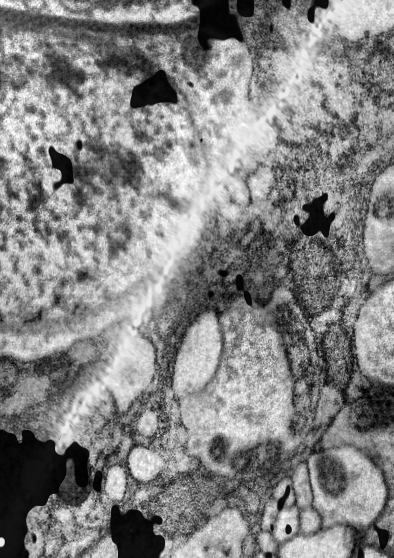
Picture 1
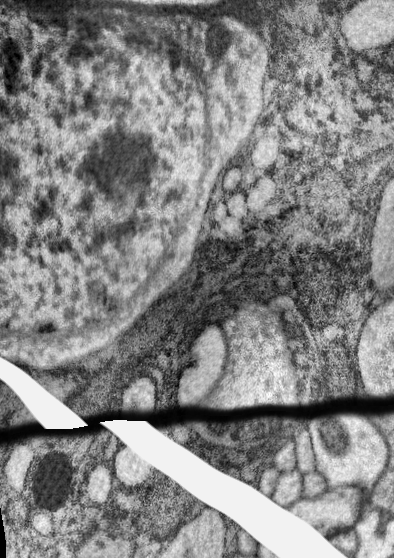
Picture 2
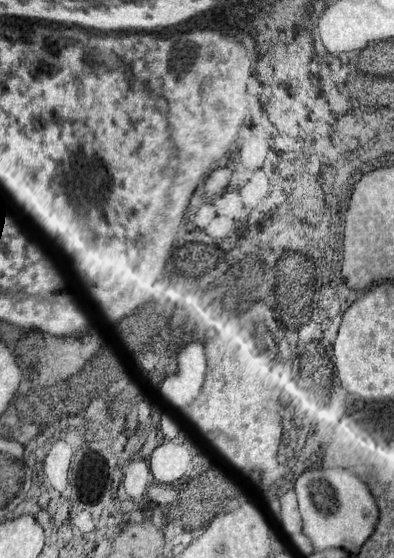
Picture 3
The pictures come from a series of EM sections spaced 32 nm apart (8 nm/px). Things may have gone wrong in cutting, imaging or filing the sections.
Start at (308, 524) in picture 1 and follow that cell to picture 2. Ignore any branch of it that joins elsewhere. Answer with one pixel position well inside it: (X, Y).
(315, 485)

